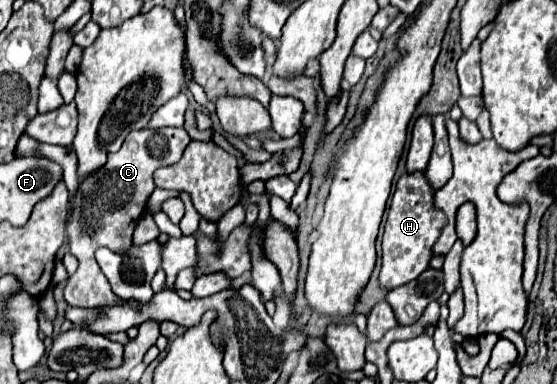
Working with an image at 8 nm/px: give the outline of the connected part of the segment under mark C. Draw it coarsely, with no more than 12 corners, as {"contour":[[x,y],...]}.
{"contour":[[185,128],[135,130],[79,184],[67,222],[69,306],[119,300],[95,250],[123,252]]}

